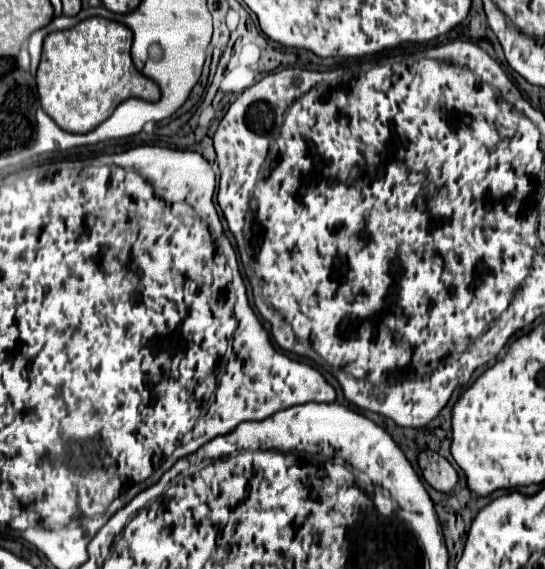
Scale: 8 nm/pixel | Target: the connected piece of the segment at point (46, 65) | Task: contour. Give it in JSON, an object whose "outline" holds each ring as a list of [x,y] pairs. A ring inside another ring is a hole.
{"outline":[[[87,18],[69,30],[51,32],[43,42],[43,54],[41,54],[37,74],[35,74],[37,92],[39,92],[41,108],[45,110],[45,114],[49,114],[57,122],[59,128],[75,132],[75,134],[85,134],[97,128],[101,122],[105,122],[105,118],[109,118],[111,112],[123,100],[131,96],[157,102],[161,96],[159,86],[133,66],[133,60],[129,54],[131,42],[133,42],[133,34],[125,24],[111,22],[105,18]]]}

